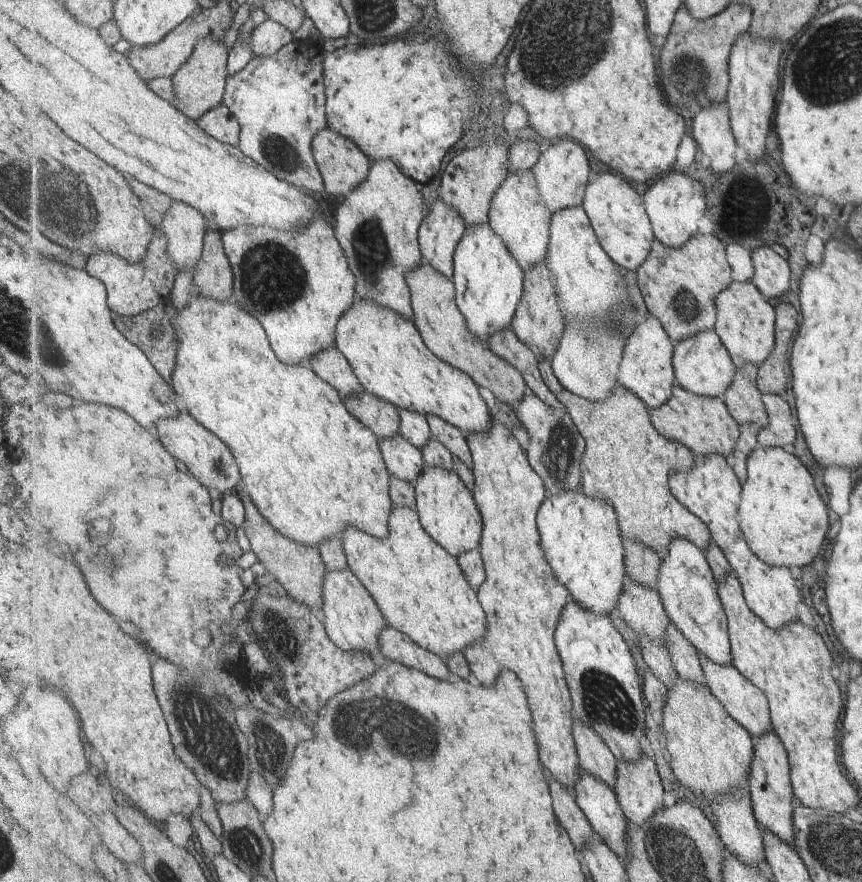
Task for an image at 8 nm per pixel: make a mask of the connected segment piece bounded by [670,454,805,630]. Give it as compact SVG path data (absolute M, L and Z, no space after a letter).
M709 454L705 458L697 458L695 468L671 475L670 486L677 500L708 525L712 540L723 550L741 582L749 608L770 628L781 630L787 624L799 620L797 606L805 602L801 584L791 576L789 568L773 567L765 563L749 547L741 529L739 515L743 485L731 463L730 459L721 454Z

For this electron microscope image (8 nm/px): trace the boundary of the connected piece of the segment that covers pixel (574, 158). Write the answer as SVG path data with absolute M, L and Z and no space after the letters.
M571 138L555 142L541 154L539 162L532 170L537 192L539 192L540 198L552 212L552 215L561 212L561 210L567 210L567 208L583 206L583 200L590 182L591 164L589 164L589 158L587 158L587 150L579 142Z

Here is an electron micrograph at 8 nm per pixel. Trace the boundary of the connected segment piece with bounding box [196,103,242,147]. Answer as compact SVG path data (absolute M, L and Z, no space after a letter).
M224 103L201 116L196 122L209 136L223 141L224 144L239 147L242 130L239 120Z

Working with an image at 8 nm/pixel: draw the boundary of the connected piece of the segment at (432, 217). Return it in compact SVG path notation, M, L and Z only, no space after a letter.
M439 197L420 228L419 244L424 260L449 280L454 279L454 255L466 231L463 216Z

